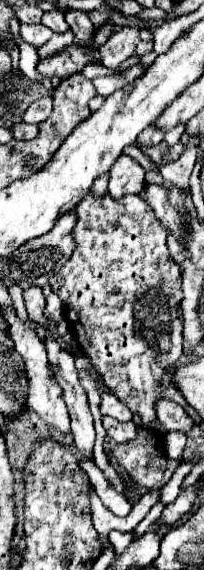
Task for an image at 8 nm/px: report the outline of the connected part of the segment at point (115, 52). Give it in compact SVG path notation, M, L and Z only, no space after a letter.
M128 26L128 28L122 28L120 32L112 34L110 40L100 48L102 64L116 70L122 62L128 60L130 48L136 48L136 44L140 40L140 30L136 26Z

